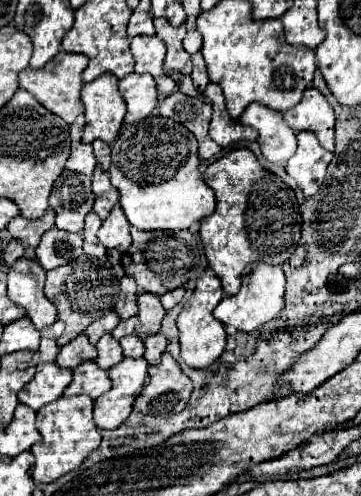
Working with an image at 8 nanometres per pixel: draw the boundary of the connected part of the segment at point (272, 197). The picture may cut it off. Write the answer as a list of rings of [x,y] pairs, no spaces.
[[[242,147],[206,167],[204,179],[216,193],[216,211],[202,219],[200,239],[212,271],[228,295],[238,293],[242,271],[250,263],[282,263],[300,241],[300,213],[294,189],[266,171],[256,155]]]

